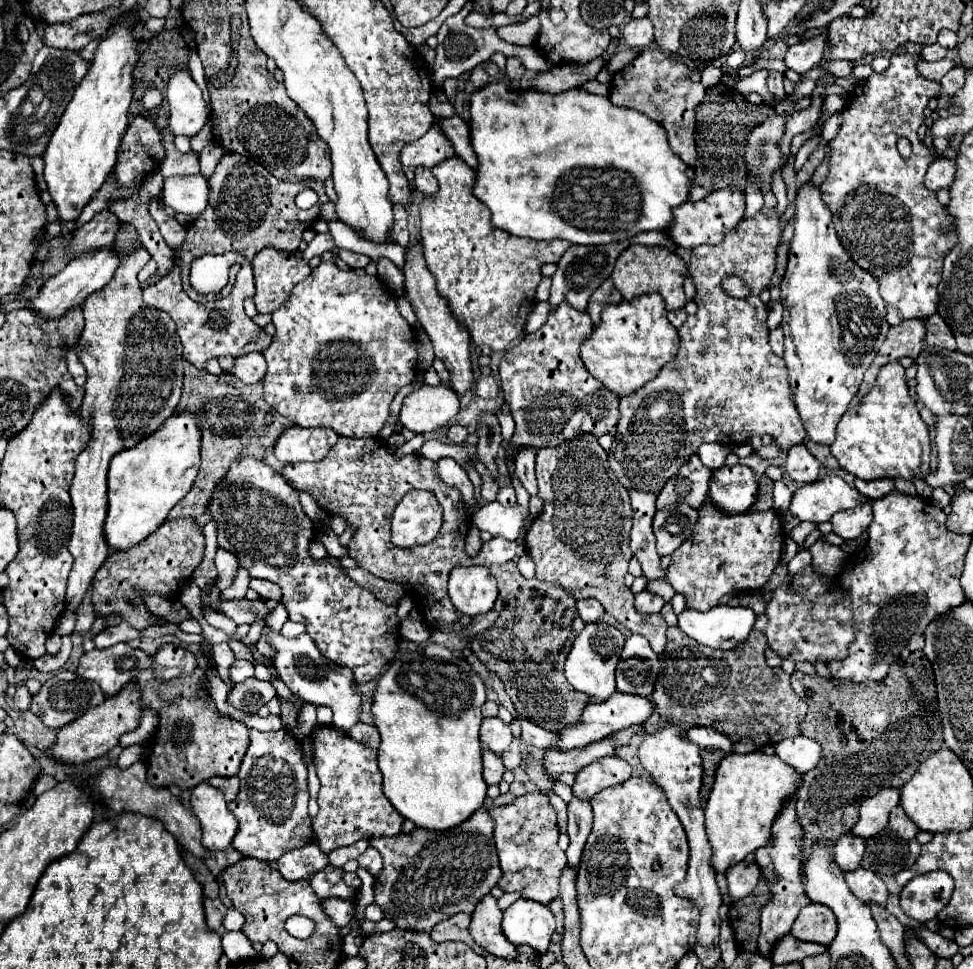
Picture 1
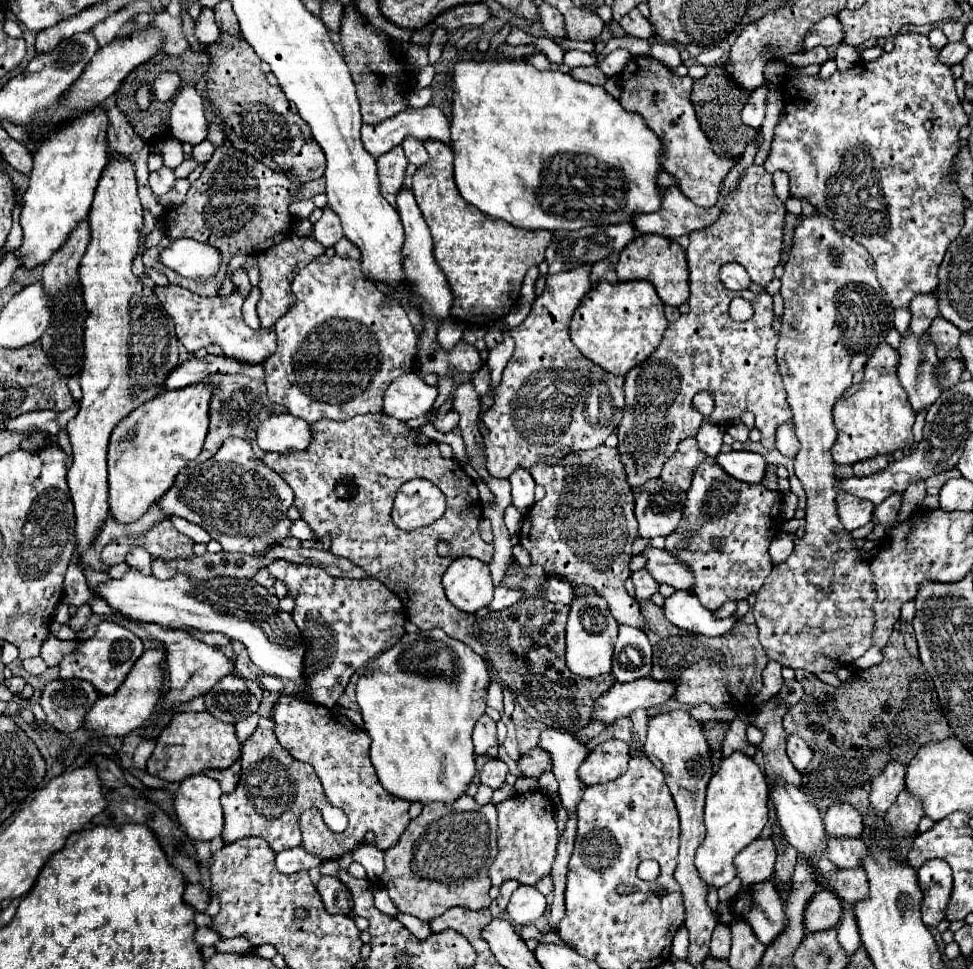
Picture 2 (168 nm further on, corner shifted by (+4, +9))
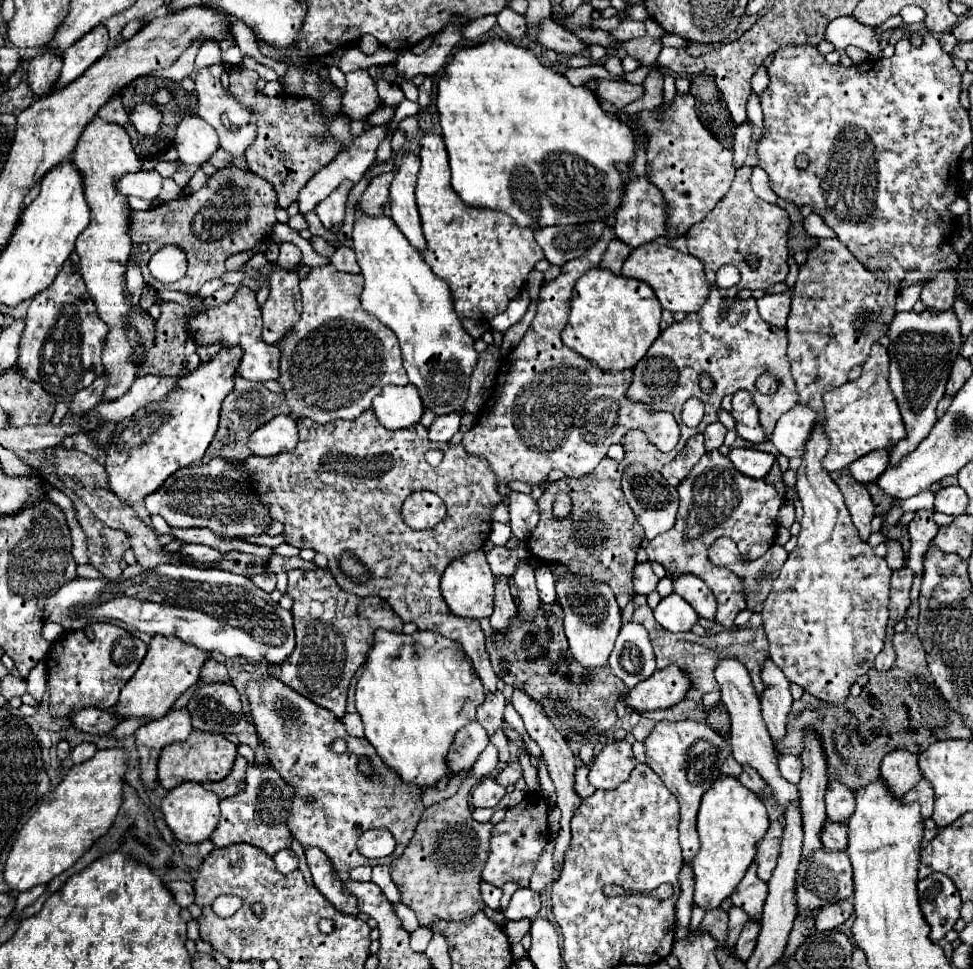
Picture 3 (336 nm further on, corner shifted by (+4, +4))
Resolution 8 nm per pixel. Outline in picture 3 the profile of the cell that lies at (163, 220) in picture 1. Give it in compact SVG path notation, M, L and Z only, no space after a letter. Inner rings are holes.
M116 95L114 99L110 99L110 101L108 101L100 111L98 111L98 115L100 115L102 119L110 121L110 123L118 123L120 127L132 125L132 121L130 121L130 113L124 111L124 107L122 107L118 95Z

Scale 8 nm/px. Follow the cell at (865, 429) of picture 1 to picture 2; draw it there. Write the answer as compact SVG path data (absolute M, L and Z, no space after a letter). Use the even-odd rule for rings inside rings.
M886 342L876 348L864 366L864 378L860 384L852 384L840 400L834 404L834 424L838 430L838 440L832 446L832 458L836 464L856 464L864 458L894 454L912 446L912 424L914 410L908 404L904 388L896 378L898 352Z

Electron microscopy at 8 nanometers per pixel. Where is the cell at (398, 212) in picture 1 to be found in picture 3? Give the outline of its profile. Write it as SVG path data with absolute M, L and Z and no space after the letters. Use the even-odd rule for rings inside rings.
M394 171L382 173L370 181L368 189L362 193L362 199L360 199L360 207L368 211L368 215L384 213L384 205L388 203L388 197L390 197L392 179L394 179Z

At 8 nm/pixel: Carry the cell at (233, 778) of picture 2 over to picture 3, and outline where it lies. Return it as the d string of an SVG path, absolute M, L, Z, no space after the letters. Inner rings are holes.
M236 757L236 763L230 771L228 777L224 777L222 781L206 781L204 787L208 791L214 791L220 799L226 799L226 797L232 797L240 791L244 791L246 787L246 781L244 781L244 773L246 773L246 767L248 767L248 761L244 757Z

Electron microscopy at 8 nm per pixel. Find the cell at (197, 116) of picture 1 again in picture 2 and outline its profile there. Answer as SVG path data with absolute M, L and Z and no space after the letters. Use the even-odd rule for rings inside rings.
M186 86L174 98L174 106L170 110L170 132L176 140L192 146L206 140L208 120L196 88Z

